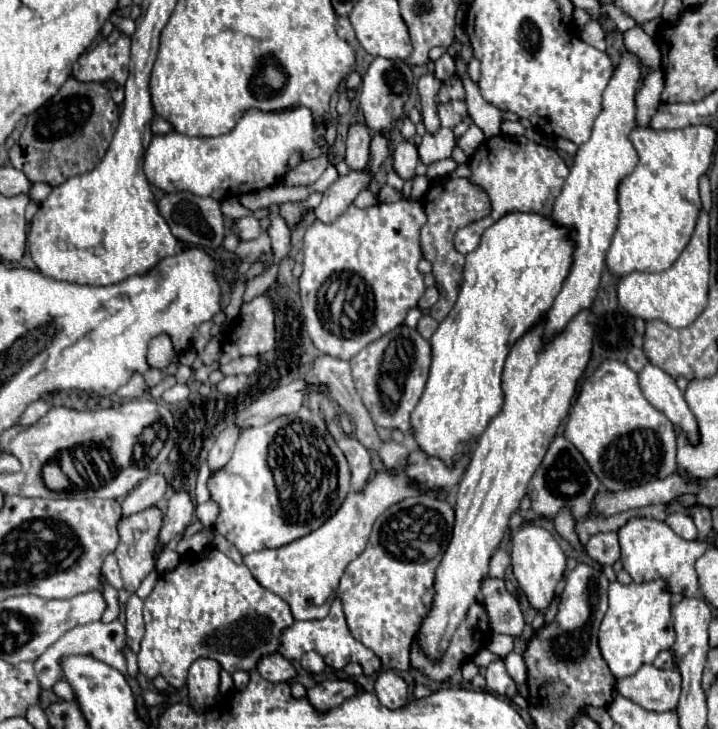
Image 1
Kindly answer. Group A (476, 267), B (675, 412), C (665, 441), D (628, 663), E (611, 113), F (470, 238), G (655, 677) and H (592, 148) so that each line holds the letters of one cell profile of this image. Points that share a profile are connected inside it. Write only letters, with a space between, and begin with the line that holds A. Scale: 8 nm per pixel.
A
B
C
D
E H
F
G

